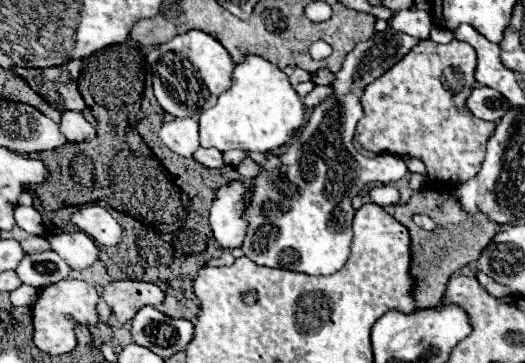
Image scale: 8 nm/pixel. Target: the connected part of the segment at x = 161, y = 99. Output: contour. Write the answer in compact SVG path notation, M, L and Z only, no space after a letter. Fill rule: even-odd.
M198 29L186 31L158 47L160 57L152 67L154 95L160 107L174 117L192 117L216 105L220 93L224 93L232 83L234 61L230 59L224 45Z

